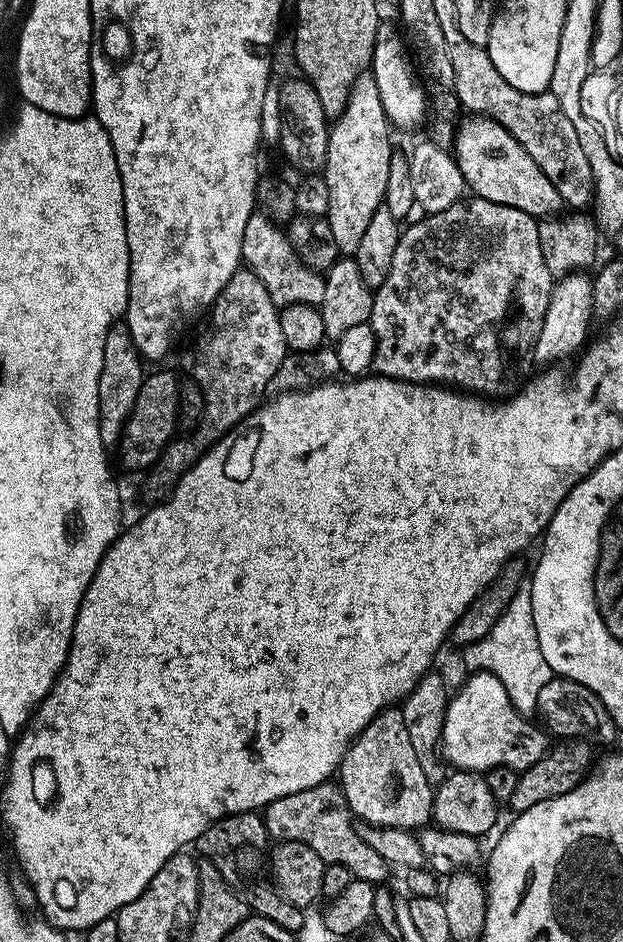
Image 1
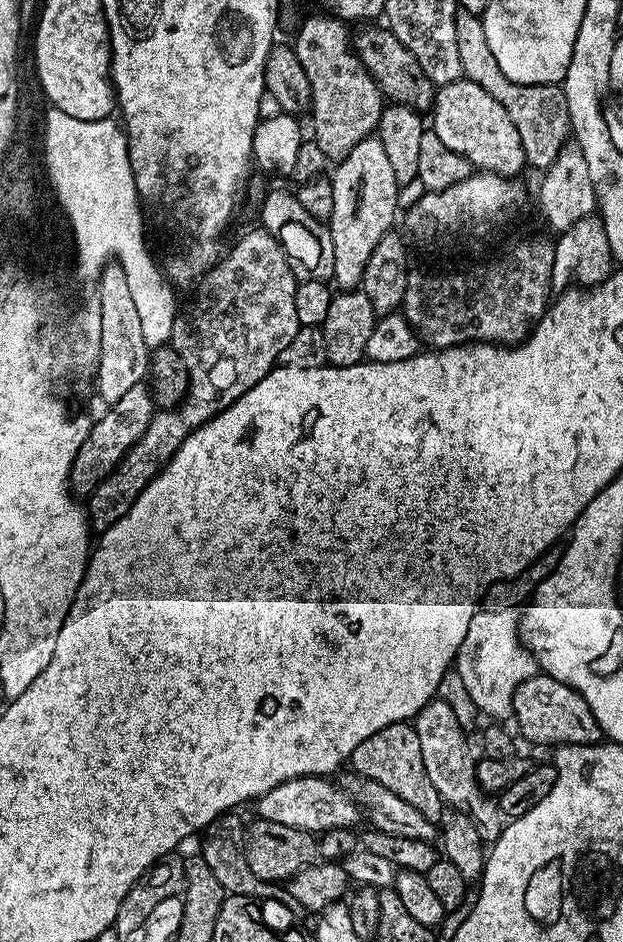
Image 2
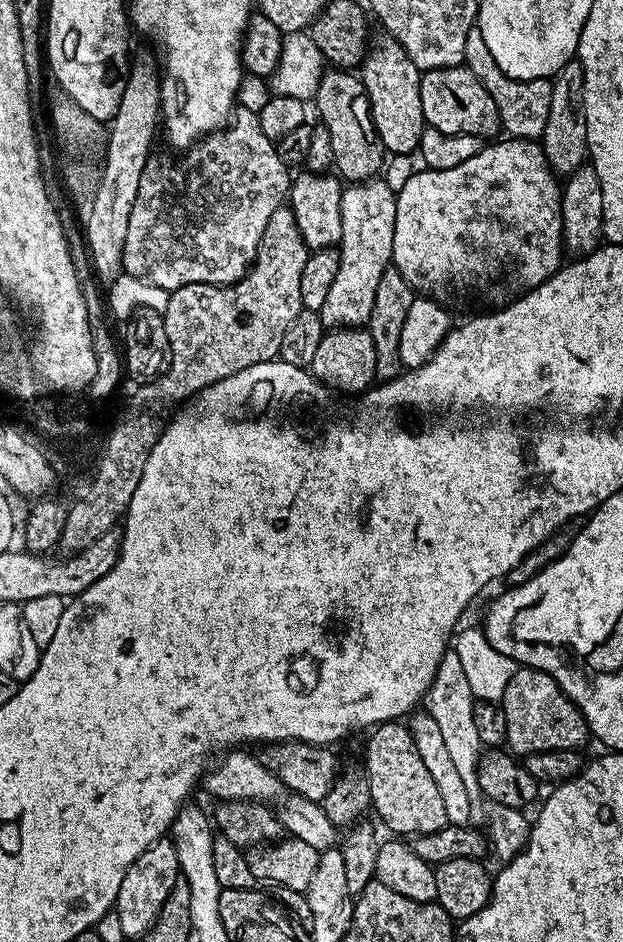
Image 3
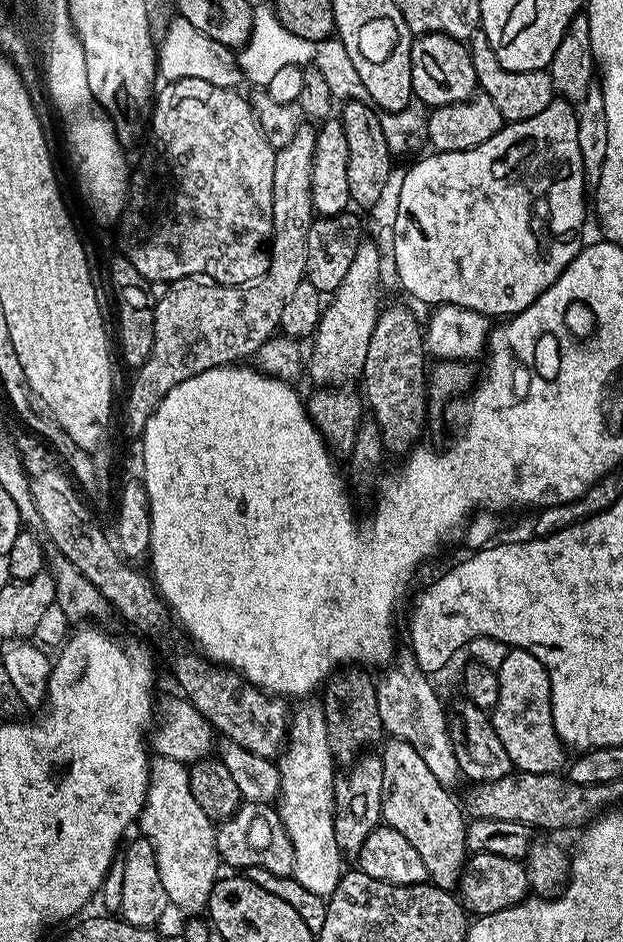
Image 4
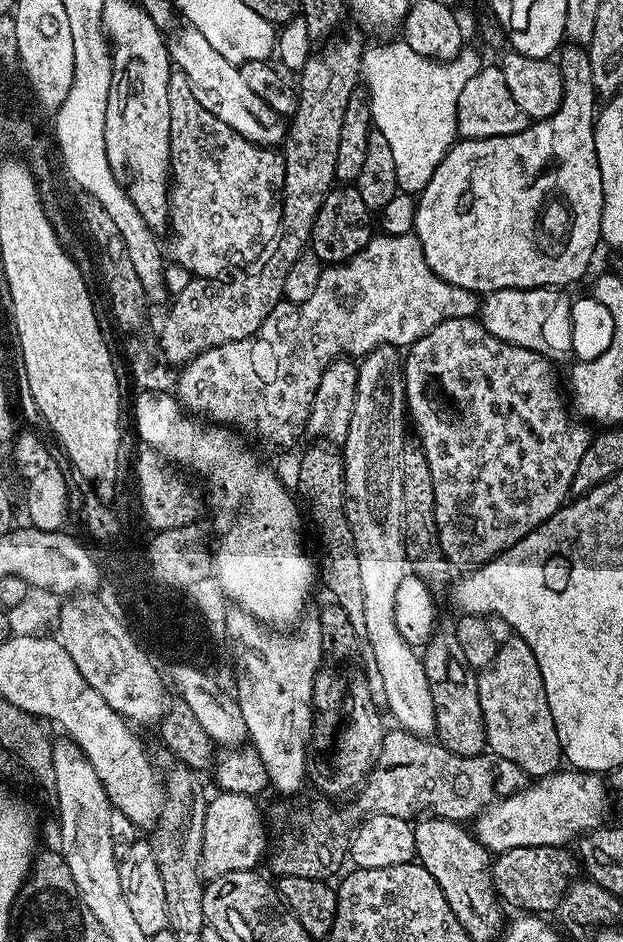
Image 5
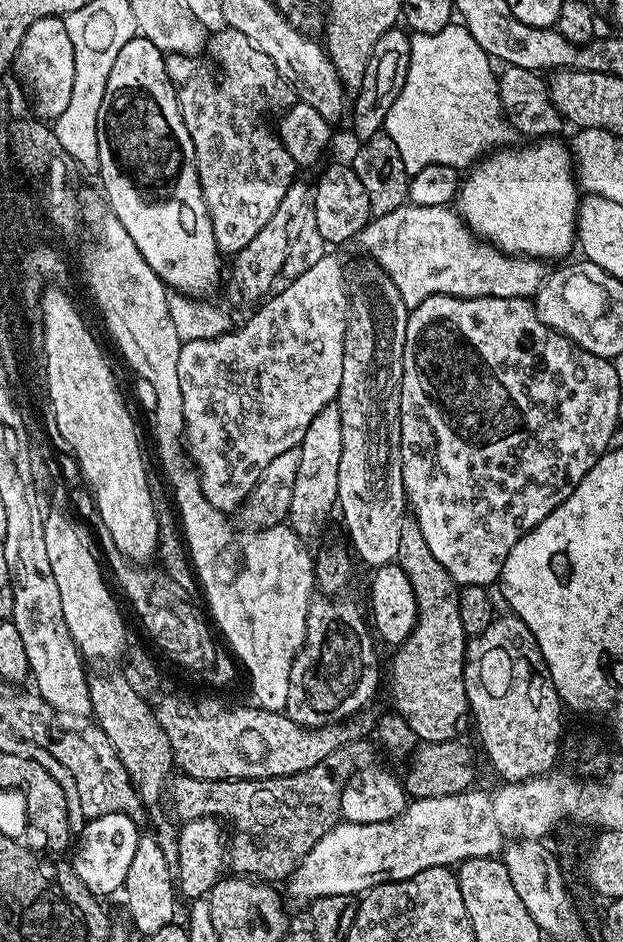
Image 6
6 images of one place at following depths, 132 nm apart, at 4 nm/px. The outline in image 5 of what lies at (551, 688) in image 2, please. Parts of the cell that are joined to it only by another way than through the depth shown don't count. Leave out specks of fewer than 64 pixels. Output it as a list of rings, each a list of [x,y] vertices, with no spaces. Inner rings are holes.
[[[519,638],[505,640],[497,647],[491,666],[479,673],[476,685],[478,702],[482,702],[484,739],[490,751],[510,758],[528,778],[548,776],[557,771],[562,764],[558,730],[546,702],[542,670],[538,670],[534,650]]]

